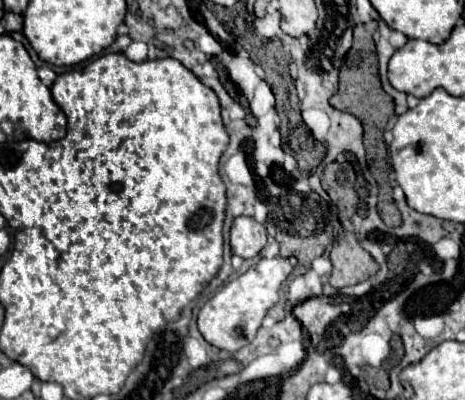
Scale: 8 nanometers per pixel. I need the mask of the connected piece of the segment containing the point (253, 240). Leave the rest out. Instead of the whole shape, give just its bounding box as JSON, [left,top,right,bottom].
[231,217,267,259]

